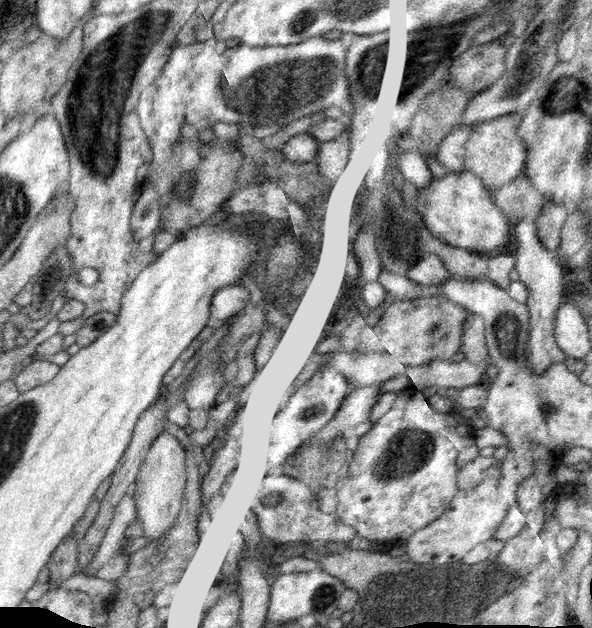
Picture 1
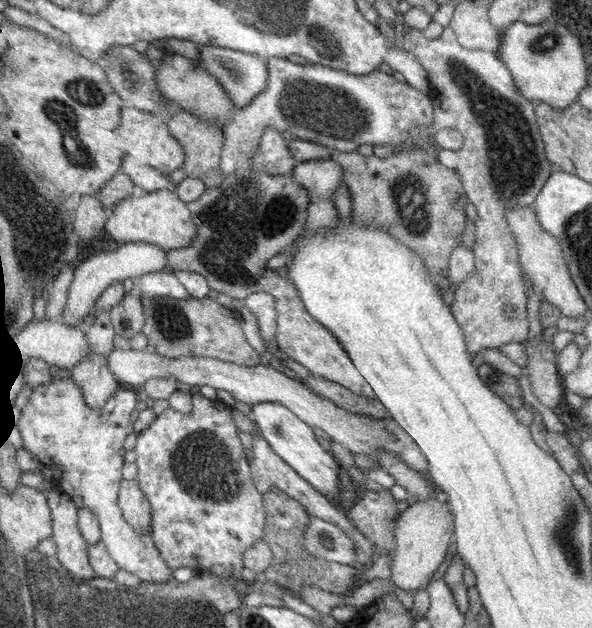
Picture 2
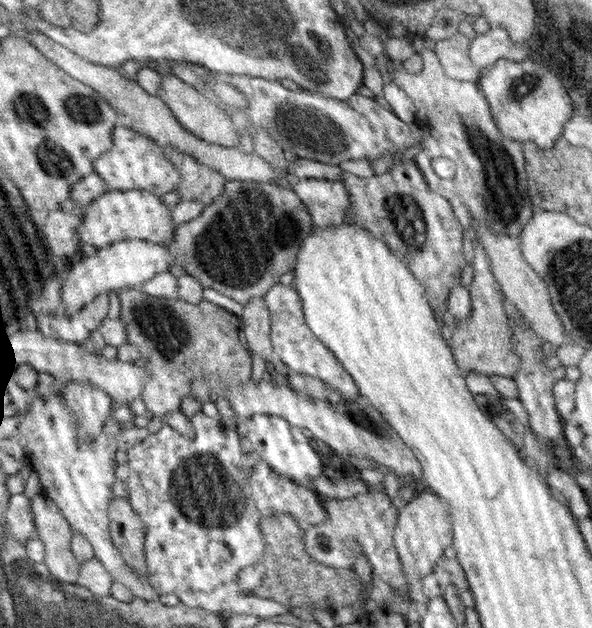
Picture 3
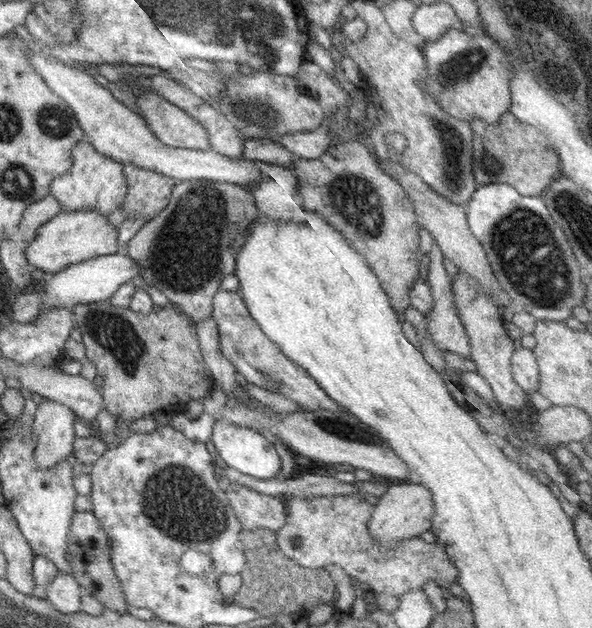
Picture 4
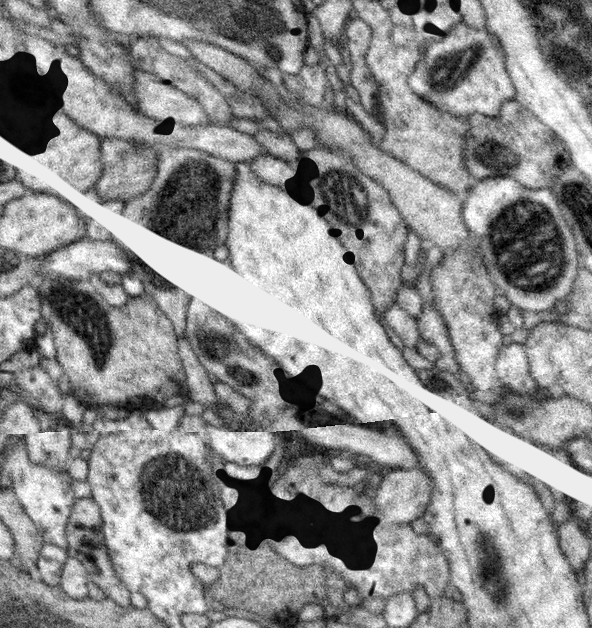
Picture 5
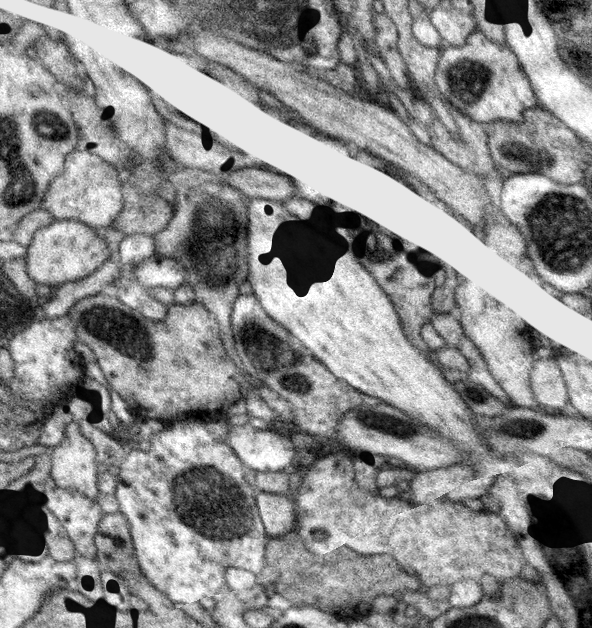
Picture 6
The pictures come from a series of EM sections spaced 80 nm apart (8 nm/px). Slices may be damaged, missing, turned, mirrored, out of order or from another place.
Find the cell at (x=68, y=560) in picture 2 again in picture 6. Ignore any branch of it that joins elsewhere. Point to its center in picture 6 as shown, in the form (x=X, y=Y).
(x=60, y=546)

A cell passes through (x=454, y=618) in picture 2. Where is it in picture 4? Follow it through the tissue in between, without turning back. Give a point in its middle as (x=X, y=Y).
(x=414, y=614)

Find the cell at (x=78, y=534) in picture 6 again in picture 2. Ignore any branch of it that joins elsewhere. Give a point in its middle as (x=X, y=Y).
(x=84, y=449)

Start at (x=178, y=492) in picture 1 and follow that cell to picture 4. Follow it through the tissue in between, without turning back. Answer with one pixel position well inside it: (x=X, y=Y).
(x=404, y=513)

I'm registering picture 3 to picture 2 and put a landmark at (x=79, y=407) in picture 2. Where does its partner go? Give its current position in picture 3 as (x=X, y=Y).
(x=70, y=415)

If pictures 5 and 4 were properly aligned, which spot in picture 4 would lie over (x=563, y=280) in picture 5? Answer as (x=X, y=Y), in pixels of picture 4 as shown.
(x=561, y=283)

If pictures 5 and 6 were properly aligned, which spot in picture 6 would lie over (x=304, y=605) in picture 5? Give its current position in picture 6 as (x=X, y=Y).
(x=369, y=594)

